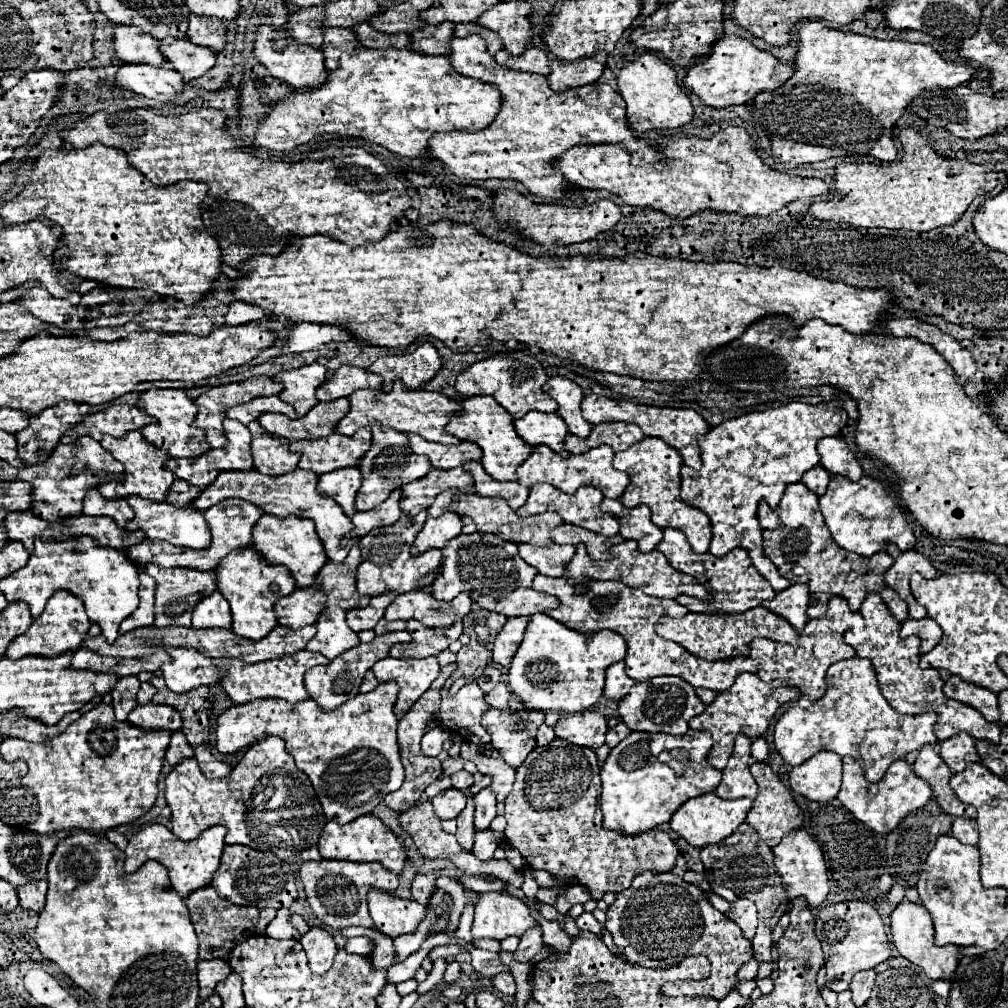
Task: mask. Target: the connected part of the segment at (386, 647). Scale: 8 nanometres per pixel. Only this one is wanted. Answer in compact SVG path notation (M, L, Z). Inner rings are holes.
M392 631L392 633L386 633L382 637L376 637L372 643L360 643L358 647L354 649L348 649L346 653L342 653L340 657L336 657L334 661L330 661L328 665L318 665L318 667L312 667L306 677L304 677L304 683L306 683L306 689L310 693L310 697L318 703L320 709L324 711L332 711L336 707L340 707L344 701L356 697L360 691L360 683L366 675L368 669L372 669L372 665L384 657L388 657L392 645L396 643L408 643L410 641L410 635L406 631Z

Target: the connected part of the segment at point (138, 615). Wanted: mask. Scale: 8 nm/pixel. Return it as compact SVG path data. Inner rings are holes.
M140 573L140 605L138 609L126 617L120 625L120 633L128 633L138 627L152 627L154 625L154 589L156 581L148 573Z

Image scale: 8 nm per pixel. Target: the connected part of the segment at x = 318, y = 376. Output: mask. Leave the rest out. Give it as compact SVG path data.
M312 363L288 371L286 377L290 377L290 381L286 381L286 389L280 393L280 399L294 405L296 413L302 417L318 405L316 389L328 379L328 369L324 369L320 363Z

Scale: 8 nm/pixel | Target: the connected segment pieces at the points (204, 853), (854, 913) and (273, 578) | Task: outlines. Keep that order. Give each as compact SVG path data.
M148 825L146 829L138 831L128 841L128 847L124 851L126 853L124 869L128 873L134 873L136 869L142 867L142 863L154 859L154 861L162 863L168 869L172 887L176 889L176 893L182 899L186 899L188 893L192 893L196 889L202 889L202 885L208 885L212 881L212 875L218 869L220 857L222 857L222 851L224 851L224 835L226 835L224 827L210 827L196 841L186 841L184 843L184 841L176 839L176 835L168 827L164 827L164 825Z
M844 901L822 907L816 915L816 937L826 957L826 987L836 993L846 991L858 971L874 969L890 957L890 943L882 917L864 901Z
M254 547L236 549L216 569L218 575L218 589L224 599L230 603L232 609L232 631L244 639L262 639L266 637L276 625L278 619L274 615L274 605L280 597L292 593L296 589L296 581L290 577L288 569L270 565Z

